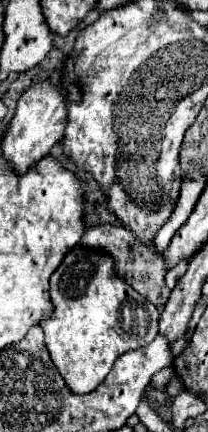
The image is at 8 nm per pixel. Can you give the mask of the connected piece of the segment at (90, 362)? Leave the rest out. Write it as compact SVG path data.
M74 249L50 277L50 299L54 311L40 327L44 329L52 363L66 381L66 387L76 395L94 391L122 353L144 347L158 335L156 305L146 301L140 293L134 293L126 281L114 277L110 257Z

